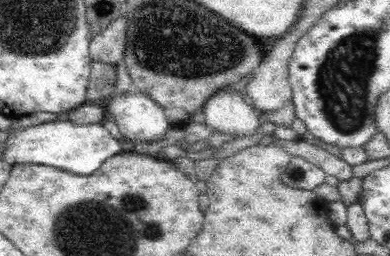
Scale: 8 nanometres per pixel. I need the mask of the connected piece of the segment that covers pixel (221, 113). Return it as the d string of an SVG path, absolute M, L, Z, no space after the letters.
M220 88L206 98L202 107L205 124L221 133L238 134L239 139L254 133L260 124L259 116L243 90Z

